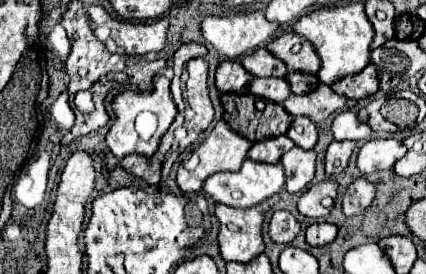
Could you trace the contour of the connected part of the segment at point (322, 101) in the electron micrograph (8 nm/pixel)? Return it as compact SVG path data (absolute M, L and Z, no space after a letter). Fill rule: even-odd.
M319 85L309 95L291 95L283 101L283 107L293 115L309 117L313 123L323 123L331 113L343 109L347 103L345 97L337 95L329 85Z

